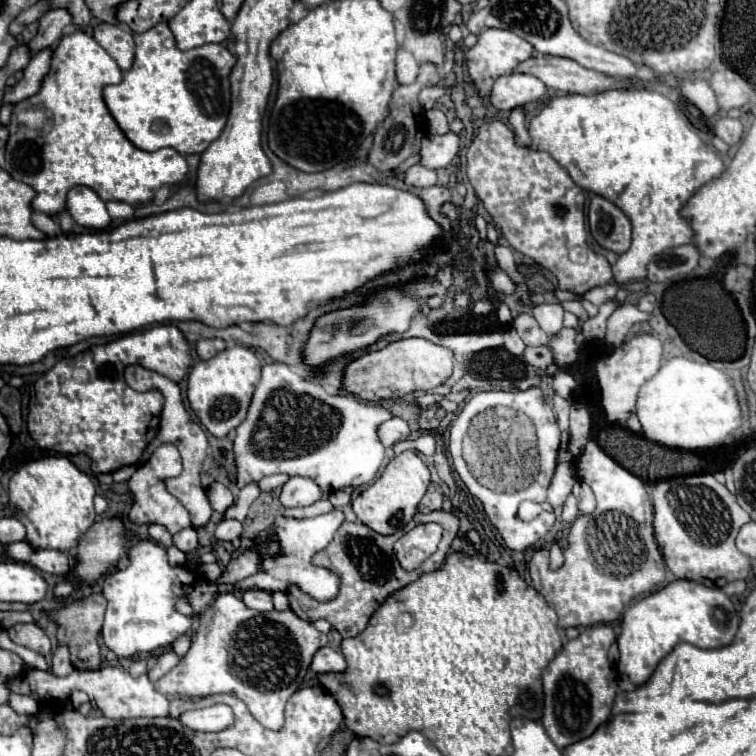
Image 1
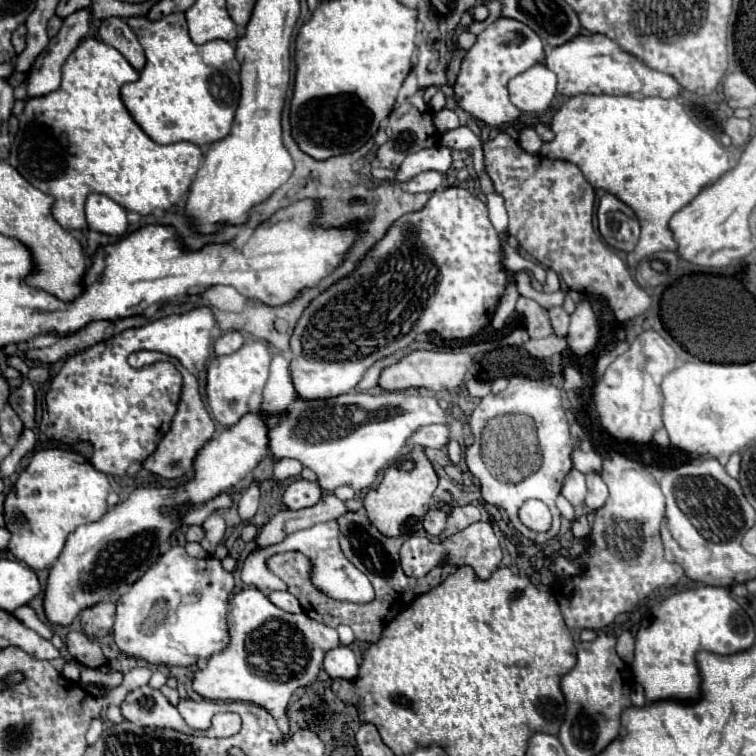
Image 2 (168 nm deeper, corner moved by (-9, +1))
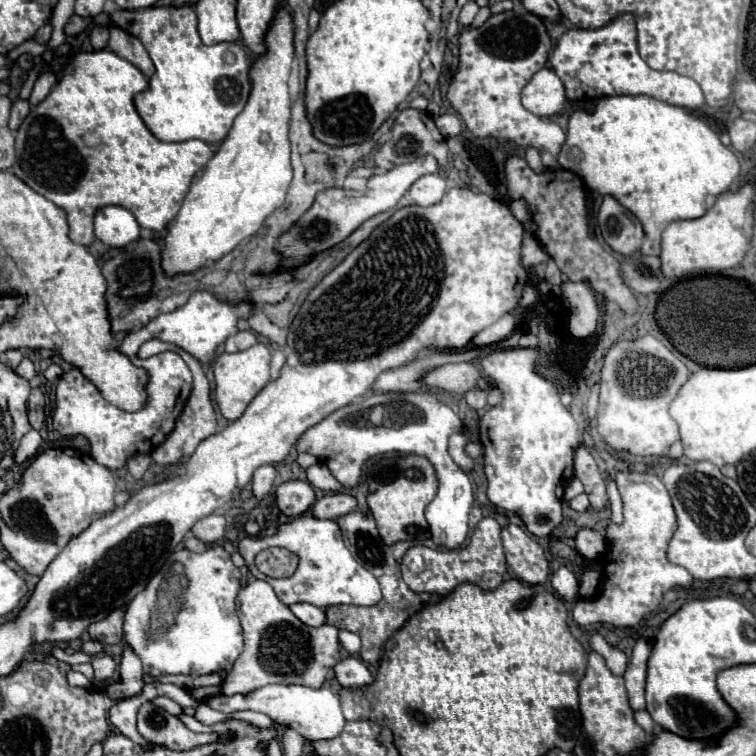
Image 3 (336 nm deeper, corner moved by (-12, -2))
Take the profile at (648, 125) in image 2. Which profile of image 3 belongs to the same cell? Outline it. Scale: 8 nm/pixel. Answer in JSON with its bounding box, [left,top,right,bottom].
[558,96,740,256]

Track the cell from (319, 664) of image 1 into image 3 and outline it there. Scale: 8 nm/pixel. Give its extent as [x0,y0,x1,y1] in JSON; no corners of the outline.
[334,658,374,688]

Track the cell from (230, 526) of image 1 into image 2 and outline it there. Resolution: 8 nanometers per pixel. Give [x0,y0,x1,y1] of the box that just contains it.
[239,483,259,521]

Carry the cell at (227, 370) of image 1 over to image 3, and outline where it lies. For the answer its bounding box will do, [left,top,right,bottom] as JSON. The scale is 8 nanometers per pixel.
[214,344,272,420]

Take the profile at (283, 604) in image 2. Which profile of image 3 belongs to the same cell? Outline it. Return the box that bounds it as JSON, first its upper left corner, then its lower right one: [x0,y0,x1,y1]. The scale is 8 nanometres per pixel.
[290,604,326,626]

